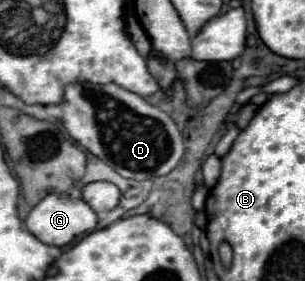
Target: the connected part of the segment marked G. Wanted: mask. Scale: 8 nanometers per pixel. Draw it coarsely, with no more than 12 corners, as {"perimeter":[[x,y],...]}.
{"perimeter":[[47,194],[27,230],[65,246],[97,226],[97,214],[69,194]]}

